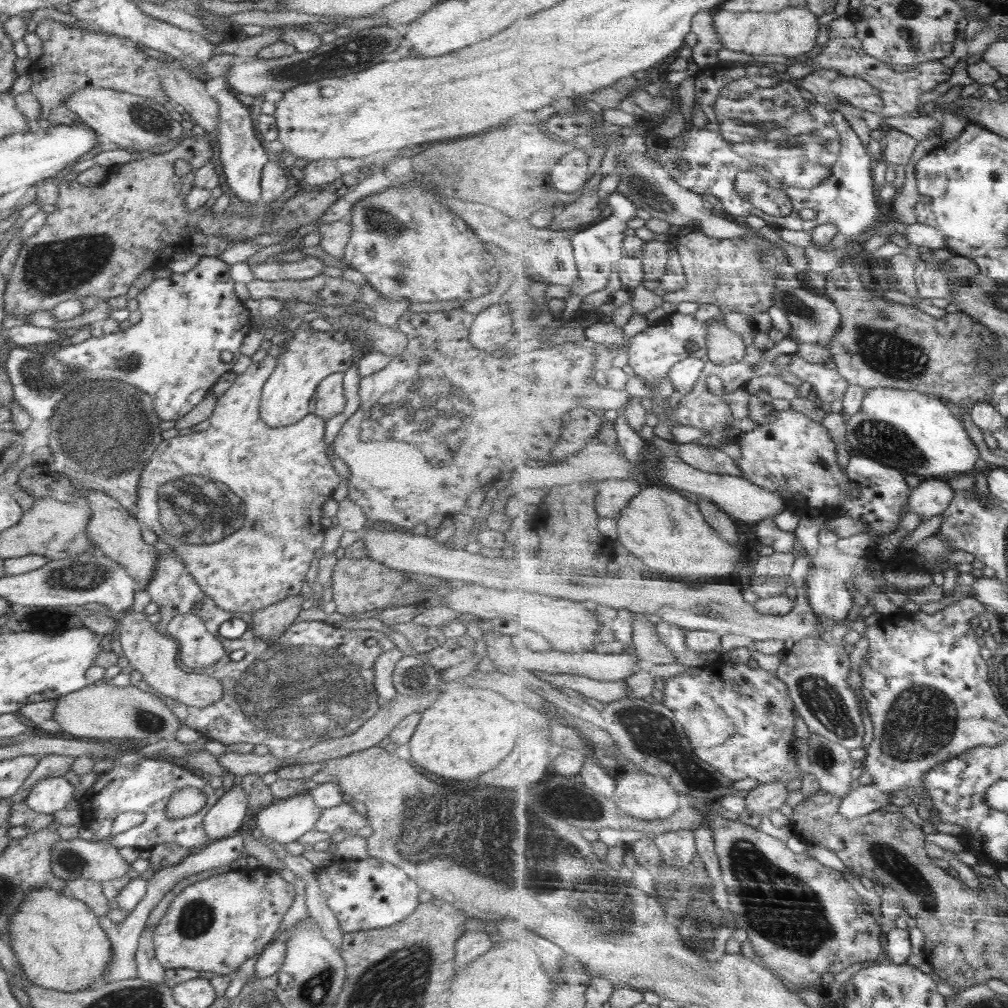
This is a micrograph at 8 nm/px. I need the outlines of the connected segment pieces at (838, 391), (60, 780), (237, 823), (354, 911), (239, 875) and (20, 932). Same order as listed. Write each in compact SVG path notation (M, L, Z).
M796 354L791 356L792 365L788 369L805 380L806 384L807 382L812 384L822 400L839 407L850 390L849 379L842 376L837 369L830 369L824 364L807 362Z
M50 776L32 786L25 803L36 812L54 815L54 812L66 810L66 806L75 801L80 800L75 796L74 785L64 777Z
M232 786L204 816L202 827L205 834L211 841L237 835L248 808L248 796L242 786Z
M370 856L365 859L339 857L329 866L317 867L316 882L326 898L328 908L338 919L338 924L344 933L392 926L409 917L420 904L418 894L420 894L421 888L400 867Z
M235 866L226 873L213 875L186 886L181 897L174 899L154 930L154 952L159 964L166 969L189 969L200 973L212 972L216 977L233 976L248 958L261 953L280 928L282 917L294 902L291 876L272 869Z
M30 890L8 930L16 957L29 981L47 989L76 992L90 989L94 982L104 978L112 959L112 941L98 924L98 917L86 903L67 892L58 890Z

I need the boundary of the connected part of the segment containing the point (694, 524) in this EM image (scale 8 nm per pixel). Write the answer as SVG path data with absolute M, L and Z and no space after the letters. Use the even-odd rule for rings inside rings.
M658 486L647 487L640 492L639 496L624 509L618 518L618 540L623 546L640 558L648 569L656 572L667 572L670 576L681 576L688 584L704 585L710 582L721 583L730 578L739 570L738 564L744 558L742 544L726 541L720 531L714 529L701 511L699 504L690 502L682 494L674 491L674 488L660 488Z

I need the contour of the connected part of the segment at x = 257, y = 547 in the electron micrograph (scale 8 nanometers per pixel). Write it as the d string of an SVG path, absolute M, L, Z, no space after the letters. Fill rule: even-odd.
M276 344L273 350L269 351L269 354L259 362L253 362L248 366L246 371L236 377L233 385L231 385L228 390L226 390L221 396L217 396L217 402L215 404L212 415L207 419L210 422L208 428L202 432L191 432L188 431L186 435L178 435L173 438L162 439L158 447L154 449L152 457L142 469L140 473L139 484L137 487L136 505L134 505L133 514L137 520L143 525L145 532L149 535L155 535L162 538L162 542L166 542L170 546L172 552L178 556L184 566L186 566L188 572L193 576L196 584L214 601L214 604L218 608L222 608L224 612L250 612L253 614L256 610L262 610L266 606L272 606L276 602L282 602L284 598L290 596L298 596L302 590L302 582L304 582L305 574L310 570L310 564L316 556L316 550L320 550L324 546L324 536L326 536L326 529L322 525L322 506L324 502L332 500L333 493L335 490L343 484L343 479L336 473L334 469L333 462L328 459L327 448L325 443L325 428L324 420L314 413L306 414L300 422L294 422L290 427L270 427L266 426L266 422L260 418L259 415L259 400L261 399L261 392L264 384L268 382L270 374L274 372L278 364L278 352L276 352ZM173 483L174 488L180 490L184 493L188 489L192 488L198 490L201 494L201 498L198 502L198 515L207 515L204 520L201 520L198 525L198 531L203 531L199 535L198 544L182 544L180 540L172 538L164 526L160 524L158 520L158 494L160 493L162 487Z

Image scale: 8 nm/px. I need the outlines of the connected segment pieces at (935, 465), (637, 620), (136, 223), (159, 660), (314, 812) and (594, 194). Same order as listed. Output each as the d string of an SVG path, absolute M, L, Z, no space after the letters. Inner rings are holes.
M877 388L867 391L860 414L848 417L846 443L851 454L864 455L886 466L917 475L922 480L948 479L975 472L982 458L980 448L968 434L948 403L915 390Z
M634 614L634 630L637 654L648 666L678 662L676 654L666 646L658 633L657 623L648 620L648 614Z
M195 130L179 139L178 145L168 152L158 155L149 153L110 169L105 182L100 185L84 186L76 181L59 179L57 209L50 212L43 228L29 240L25 240L10 272L3 296L5 313L24 318L36 310L52 310L64 300L82 300L85 296L92 296L106 301L122 296L143 271L166 268L176 254L187 250L191 236L186 233L187 228L198 227L198 232L204 235L229 236L238 240L263 234L281 234L318 221L338 200L333 190L327 187L312 192L300 191L284 203L282 210L254 214L250 218L238 218L234 215L221 220L221 216L214 217L212 210L204 210L204 207L188 211L185 208L185 197L193 187L195 172L208 163L211 157L212 139ZM176 160L185 160L191 164L192 169L186 175L176 175Z
M132 609L110 611L109 615L118 622L118 640L129 665L134 672L140 674L143 682L146 682L147 687L152 688L154 693L174 698L174 701L182 702L182 705L200 709L210 707L222 699L222 683L216 678L205 674L188 673L176 665L178 644L170 636L162 636L156 630L155 618Z
M306 792L290 798L276 799L260 809L256 816L256 833L272 842L296 842L306 832L315 829L322 808L314 804Z
M598 170L585 184L581 197L575 203L568 204L558 217L550 219L547 225L549 230L559 232L573 229L582 230L599 223L604 214L600 208L602 206L600 182L603 177Z

